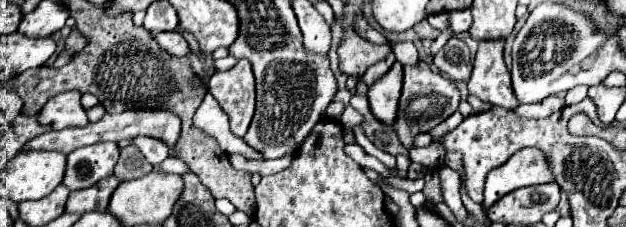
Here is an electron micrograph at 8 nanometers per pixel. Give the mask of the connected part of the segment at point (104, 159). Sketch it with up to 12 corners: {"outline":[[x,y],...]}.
{"outline":[[100,142],[70,152],[64,186],[84,190],[114,172],[120,150]]}

